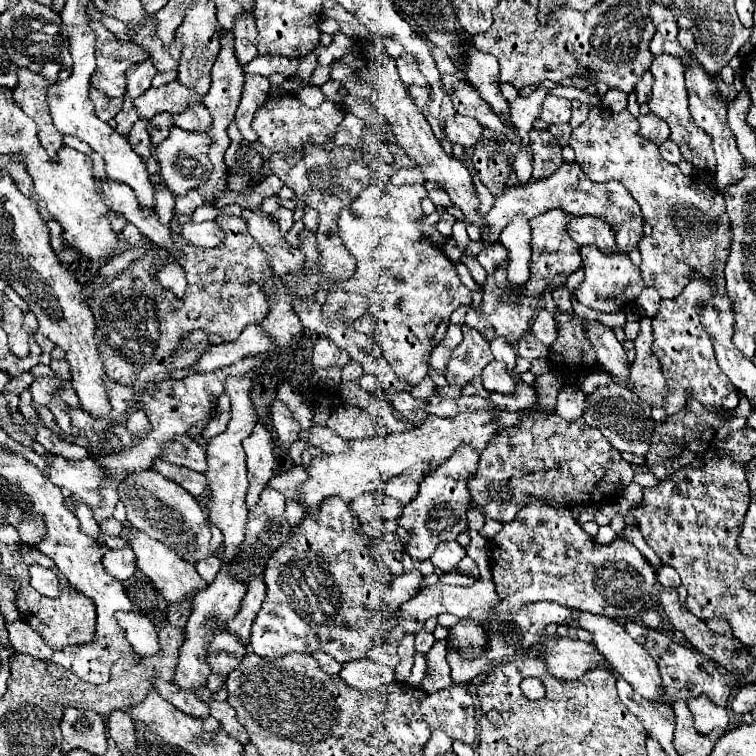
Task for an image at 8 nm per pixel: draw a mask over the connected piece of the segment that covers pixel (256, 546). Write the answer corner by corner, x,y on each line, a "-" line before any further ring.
265,487
259,503
249,509
249,519
245,525
245,539
243,539
241,547
237,547
237,555
233,559
229,559
229,563
227,563
229,575
233,575
243,585
247,585
251,577
263,575
269,555
273,555
273,551
277,551
277,547
281,547
281,543
285,543
285,539
289,539
291,527
285,521
283,513
285,513
285,497
271,487

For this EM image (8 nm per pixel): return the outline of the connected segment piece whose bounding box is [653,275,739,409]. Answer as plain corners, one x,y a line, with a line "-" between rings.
695,275
695,279
683,289
681,295
677,295
675,299
663,299
657,317
653,319
653,353
661,361
663,375
677,381
685,381
685,385
691,387
693,397
699,403
717,409
735,409
739,405
737,389
733,387
733,383
729,383
729,379
725,379
725,375
721,375
711,339
699,321
699,307
711,295
711,283
701,275

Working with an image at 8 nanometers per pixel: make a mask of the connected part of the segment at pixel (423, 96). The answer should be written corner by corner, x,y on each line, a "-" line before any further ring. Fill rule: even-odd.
413,85
413,87
409,87
409,95
413,97
413,101
415,101
415,105
417,105
419,109
425,109
425,105
429,103
429,89
427,89
427,87
417,87
417,85

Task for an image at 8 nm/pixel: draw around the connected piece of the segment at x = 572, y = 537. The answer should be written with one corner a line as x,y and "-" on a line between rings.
531,499
515,515
513,521
503,523
501,531
493,537
491,543
491,573
495,581
495,591
501,599
497,613
519,611
525,603
535,601
555,601
571,609
589,611
595,615
605,615
609,619
635,619
643,611
643,603
649,601
657,585
657,569
651,567
637,547
623,539
615,539
611,545
597,545
591,537
577,525
571,517
571,511
553,501

